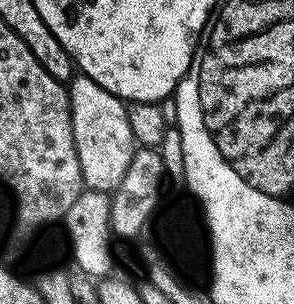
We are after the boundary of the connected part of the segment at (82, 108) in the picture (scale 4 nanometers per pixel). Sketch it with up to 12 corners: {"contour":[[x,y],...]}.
{"contour":[[67,84],[85,188],[115,192],[137,146],[125,100]]}

